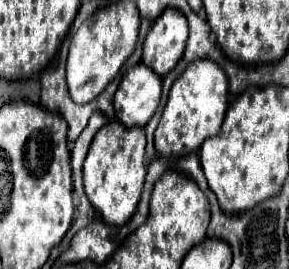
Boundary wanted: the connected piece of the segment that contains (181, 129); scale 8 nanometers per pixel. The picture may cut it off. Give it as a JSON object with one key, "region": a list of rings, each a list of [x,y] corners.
{"region":[[[193,61],[173,83],[161,121],[155,129],[155,151],[161,157],[195,153],[207,137],[219,133],[227,111],[227,75],[215,61]]]}

